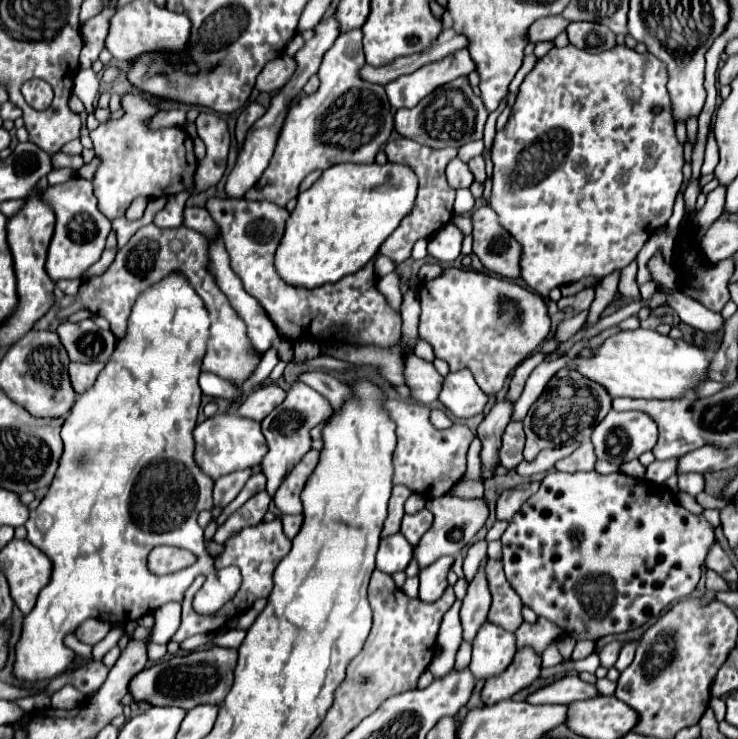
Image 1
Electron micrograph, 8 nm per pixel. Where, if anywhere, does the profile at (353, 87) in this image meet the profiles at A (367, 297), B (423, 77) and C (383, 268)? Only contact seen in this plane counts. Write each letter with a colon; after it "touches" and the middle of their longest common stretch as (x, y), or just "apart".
A: touches (266, 200)
B: touches (388, 99)
C: apart

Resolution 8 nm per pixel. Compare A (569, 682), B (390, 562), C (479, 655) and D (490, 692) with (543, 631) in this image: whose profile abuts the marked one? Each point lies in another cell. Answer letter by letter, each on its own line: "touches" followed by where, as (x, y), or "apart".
A: apart
B: apart
C: touches (515, 640)
D: touches (531, 647)

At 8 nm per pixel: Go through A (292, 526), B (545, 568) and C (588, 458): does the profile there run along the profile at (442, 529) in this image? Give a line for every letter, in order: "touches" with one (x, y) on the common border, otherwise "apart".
A: apart
B: apart
C: apart

